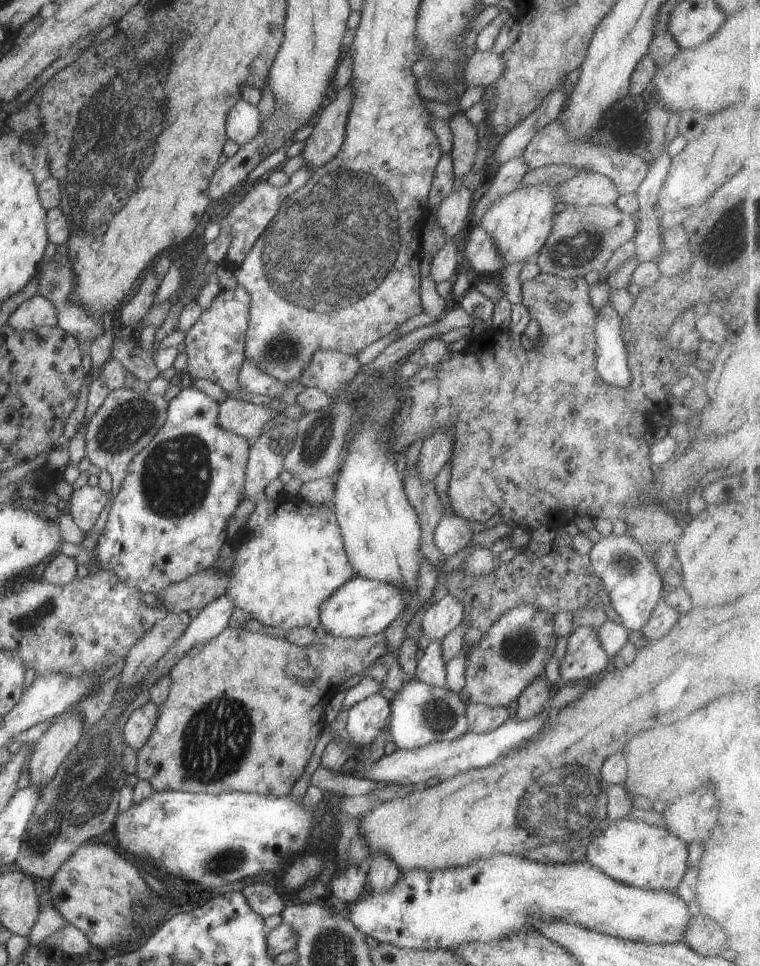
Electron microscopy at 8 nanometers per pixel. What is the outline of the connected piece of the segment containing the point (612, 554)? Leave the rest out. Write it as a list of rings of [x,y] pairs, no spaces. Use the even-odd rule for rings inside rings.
[[[612,532],[602,536],[593,544],[589,557],[594,574],[600,578],[608,591],[611,605],[619,616],[619,622],[630,632],[633,630],[641,632],[654,607],[664,599],[663,578],[654,561],[628,532],[623,535],[615,535]]]

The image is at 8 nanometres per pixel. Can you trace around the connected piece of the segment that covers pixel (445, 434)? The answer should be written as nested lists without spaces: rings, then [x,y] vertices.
[[[436,431],[423,440],[417,461],[417,474],[425,483],[438,476],[442,466],[450,461],[453,447],[453,437],[449,431]]]

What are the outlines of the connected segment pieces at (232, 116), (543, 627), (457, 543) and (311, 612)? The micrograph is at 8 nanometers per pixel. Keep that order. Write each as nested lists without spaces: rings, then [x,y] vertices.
[[[240,99],[227,112],[225,129],[228,140],[242,146],[250,142],[261,129],[260,112],[256,105]]]
[[[524,603],[500,615],[483,636],[483,639],[465,653],[465,686],[458,694],[469,704],[482,703],[489,707],[512,709],[524,689],[545,674],[545,666],[553,657],[557,636],[553,627],[554,615],[533,604]]]
[[[443,517],[434,531],[436,546],[447,558],[462,550],[474,536],[463,517]]]
[[[283,494],[276,502],[260,496],[255,510],[235,541],[234,553],[236,559],[231,566],[231,579],[226,595],[230,595],[235,606],[244,610],[250,618],[272,628],[282,628],[286,633],[296,627],[319,630],[319,608],[322,602],[355,576],[332,506],[307,503],[297,495]]]

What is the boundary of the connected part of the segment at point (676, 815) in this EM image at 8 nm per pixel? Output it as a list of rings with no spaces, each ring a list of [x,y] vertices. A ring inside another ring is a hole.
[[[704,784],[694,794],[680,797],[678,802],[667,805],[663,817],[666,829],[687,844],[692,841],[704,843],[718,820],[718,800]]]

